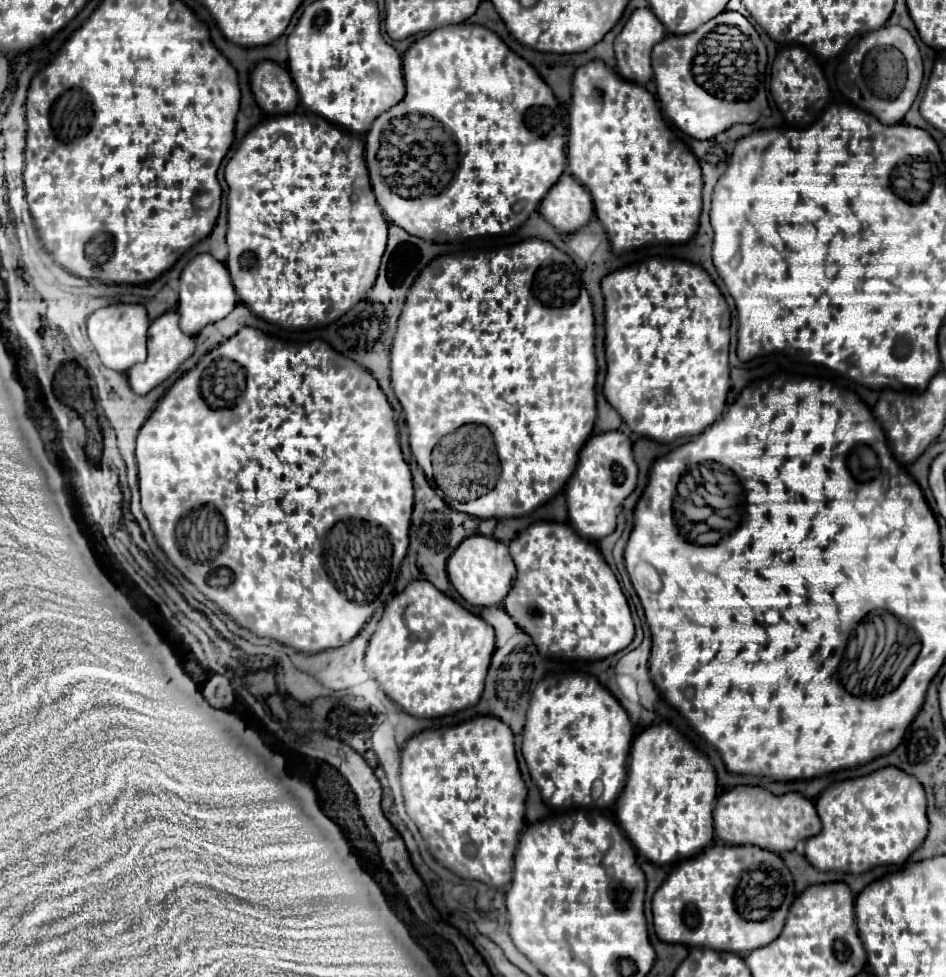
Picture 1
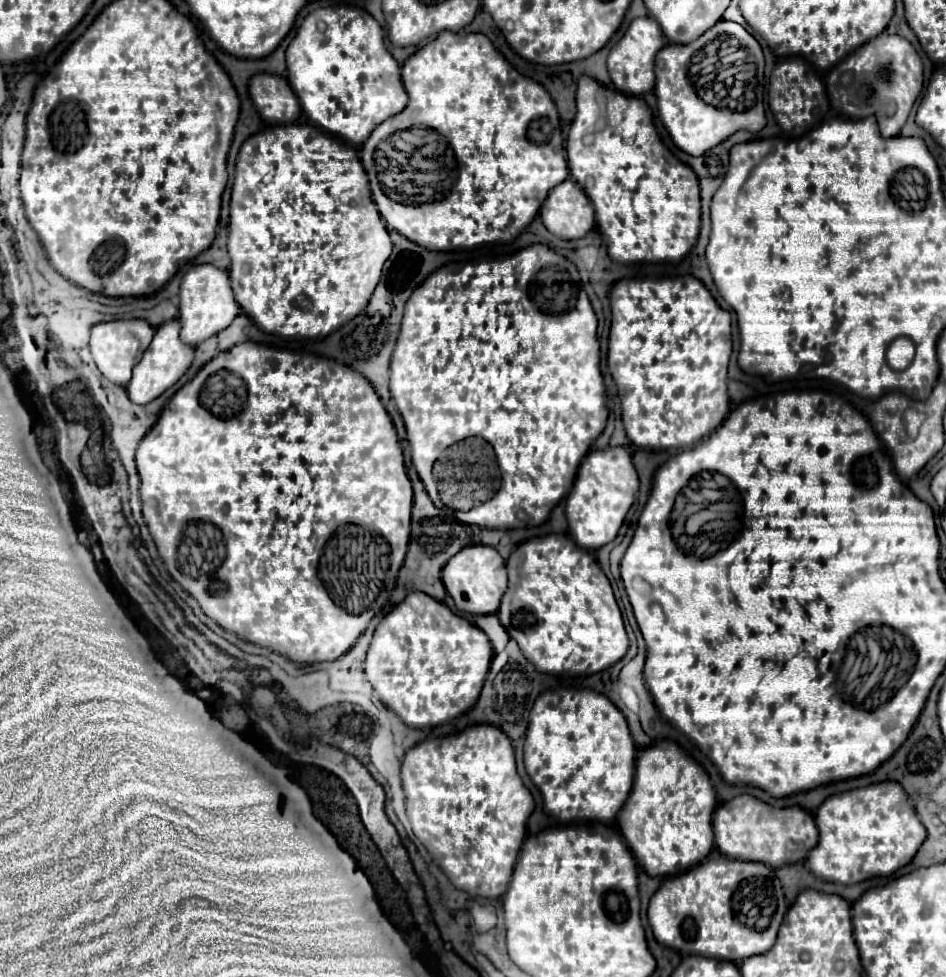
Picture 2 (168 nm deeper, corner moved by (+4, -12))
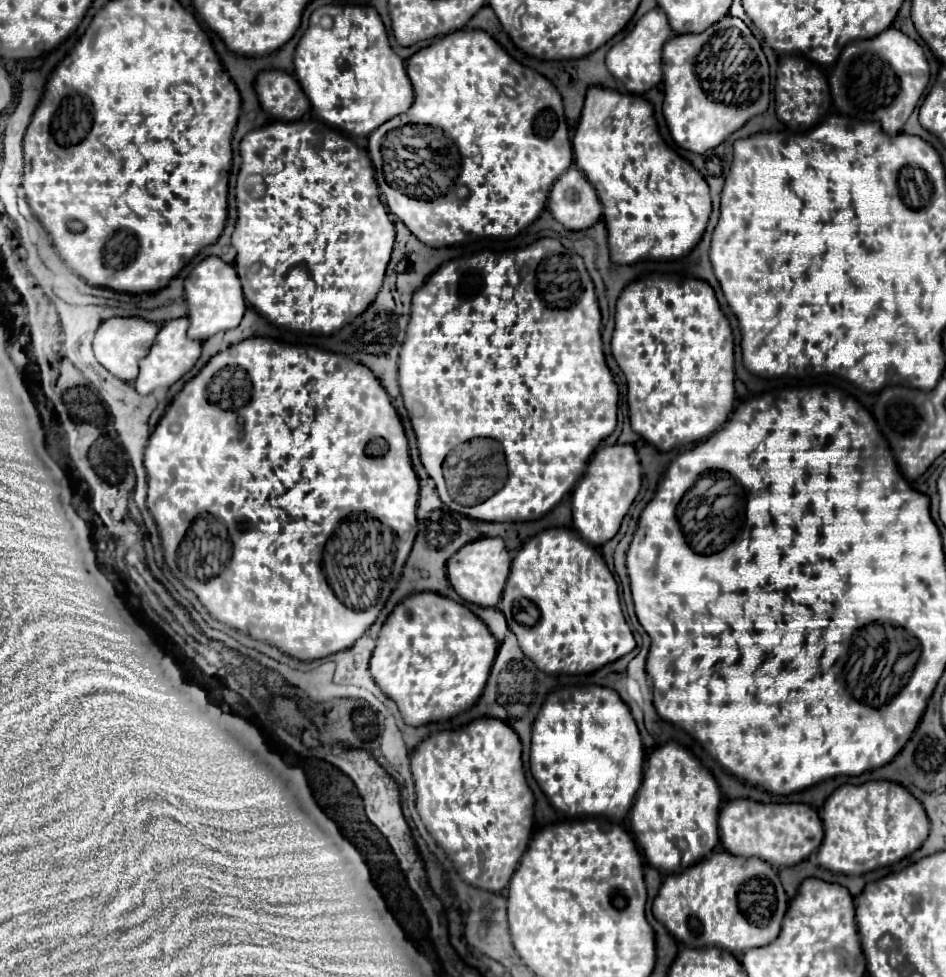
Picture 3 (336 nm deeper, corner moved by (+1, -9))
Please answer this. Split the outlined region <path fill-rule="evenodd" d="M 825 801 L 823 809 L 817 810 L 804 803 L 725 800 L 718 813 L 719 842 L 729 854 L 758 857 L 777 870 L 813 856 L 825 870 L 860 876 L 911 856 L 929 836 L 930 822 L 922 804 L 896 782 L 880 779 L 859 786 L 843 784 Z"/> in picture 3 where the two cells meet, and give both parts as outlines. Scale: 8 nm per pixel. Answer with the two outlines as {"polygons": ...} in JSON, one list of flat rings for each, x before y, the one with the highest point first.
{"polygons":[[[871,780,855,786,843,784,832,791,820,810,824,837,813,856,814,862,830,872,860,876,881,867,890,867,916,852,929,836,930,822,922,804,905,786,888,780]],[[751,798,725,800,718,813,719,842,725,851,758,857,779,870,812,858,824,837,820,810,800,803,762,803]]]}

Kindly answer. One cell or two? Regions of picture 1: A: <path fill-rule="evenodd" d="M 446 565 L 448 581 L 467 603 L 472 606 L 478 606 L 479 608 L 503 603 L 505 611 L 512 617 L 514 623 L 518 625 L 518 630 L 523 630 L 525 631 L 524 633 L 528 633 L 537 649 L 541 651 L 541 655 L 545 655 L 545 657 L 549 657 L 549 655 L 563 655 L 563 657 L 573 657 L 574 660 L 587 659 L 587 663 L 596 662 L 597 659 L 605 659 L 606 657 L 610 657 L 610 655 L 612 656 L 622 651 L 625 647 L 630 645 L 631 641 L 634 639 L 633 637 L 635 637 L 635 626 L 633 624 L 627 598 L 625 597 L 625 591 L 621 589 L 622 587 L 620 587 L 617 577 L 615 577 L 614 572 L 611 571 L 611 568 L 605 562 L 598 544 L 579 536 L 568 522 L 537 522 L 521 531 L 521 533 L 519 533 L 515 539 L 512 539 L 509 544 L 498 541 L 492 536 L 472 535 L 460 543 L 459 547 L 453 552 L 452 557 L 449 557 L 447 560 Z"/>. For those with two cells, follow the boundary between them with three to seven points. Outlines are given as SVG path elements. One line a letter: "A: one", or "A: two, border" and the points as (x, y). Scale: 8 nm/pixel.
A: two, border (508, 544), (507, 549), (512, 558), (515, 574), (511, 587), (502, 602)

